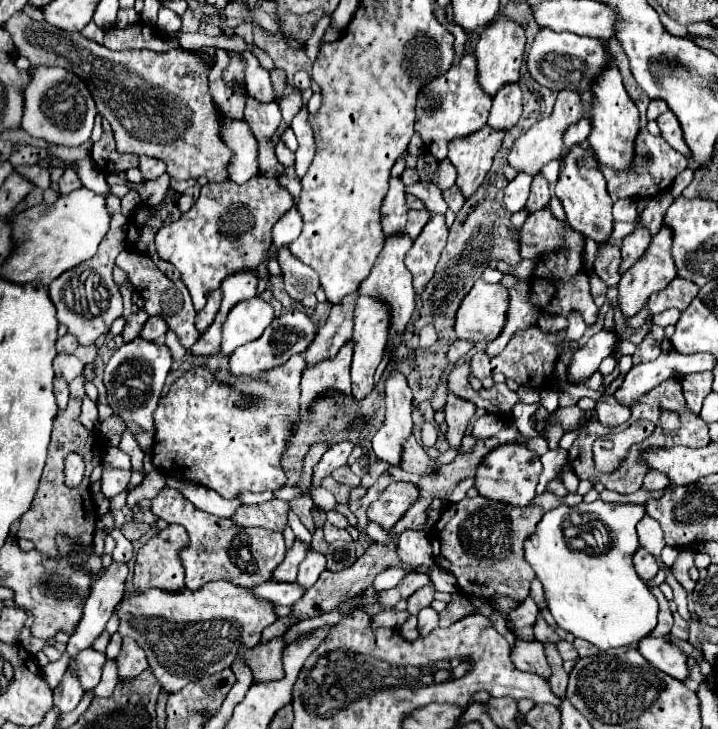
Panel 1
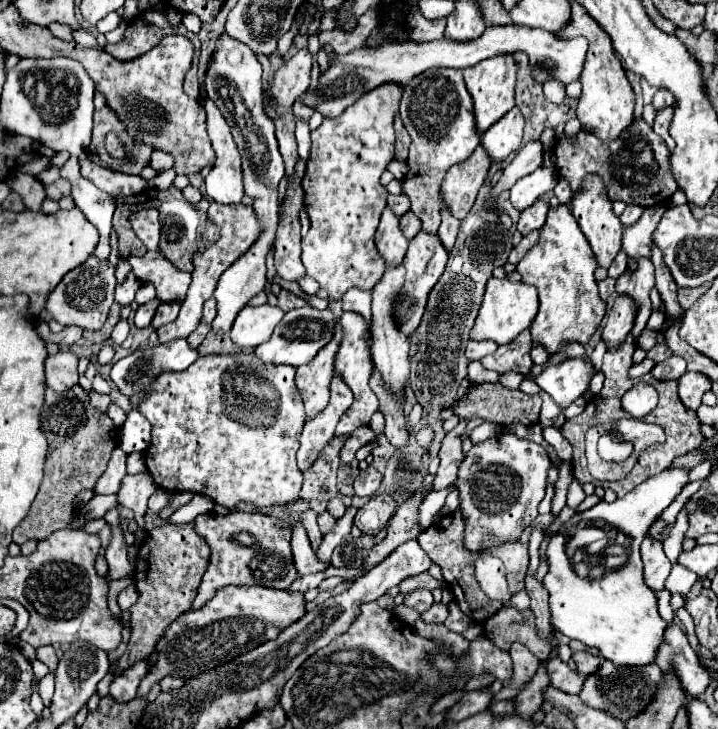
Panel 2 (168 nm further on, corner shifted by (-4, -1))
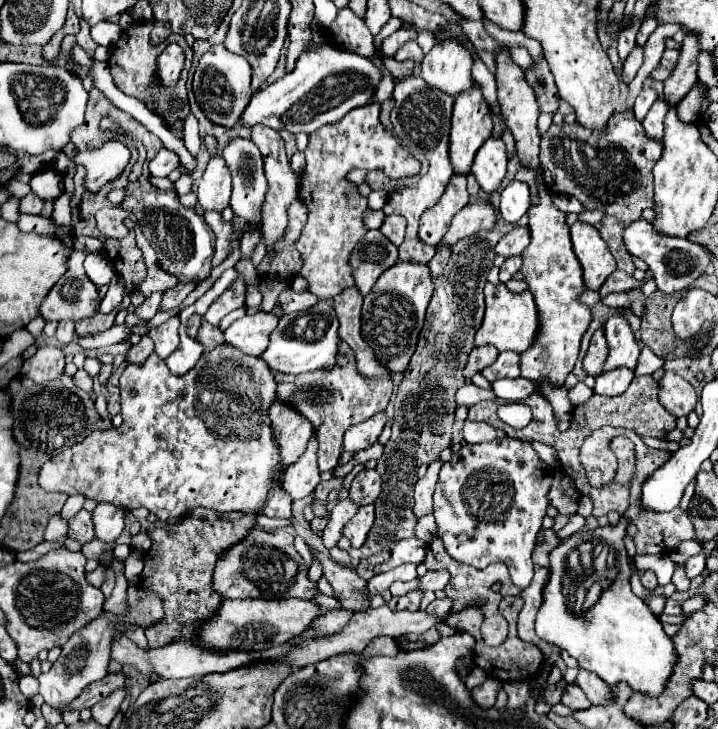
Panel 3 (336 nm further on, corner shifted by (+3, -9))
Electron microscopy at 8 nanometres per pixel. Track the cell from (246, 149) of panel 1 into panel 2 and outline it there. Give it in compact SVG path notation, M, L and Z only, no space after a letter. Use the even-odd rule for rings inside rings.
M205 98L207 110L207 132L217 154L217 162L213 164L209 176L205 178L207 194L213 196L219 204L237 204L243 200L243 170L241 156L235 146L229 124L225 122L221 110L215 106L211 98Z

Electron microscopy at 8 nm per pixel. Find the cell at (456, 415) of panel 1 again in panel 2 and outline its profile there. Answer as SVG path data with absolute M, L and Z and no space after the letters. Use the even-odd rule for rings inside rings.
M459 418L459 424L447 432L447 436L441 442L441 450L439 450L439 458L441 458L441 466L435 474L433 480L433 490L441 490L447 488L449 484L453 484L453 480L457 480L457 472L459 472L459 464L463 462L463 454L461 454L461 436L465 432L467 420Z

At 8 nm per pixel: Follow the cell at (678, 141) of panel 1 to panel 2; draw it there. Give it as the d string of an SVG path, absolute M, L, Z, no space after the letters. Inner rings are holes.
M665 108L665 110L659 110L659 112L657 112L655 124L653 124L653 132L659 134L659 136L665 140L665 144L667 144L669 150L675 148L675 140L673 140L671 134L669 134L669 124L671 124L671 120L673 120L673 110L671 110L671 108Z

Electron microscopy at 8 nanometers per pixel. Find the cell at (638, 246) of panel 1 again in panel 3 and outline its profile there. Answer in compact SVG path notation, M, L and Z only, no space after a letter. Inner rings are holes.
M612 316L604 328L606 328L604 332L608 342L608 356L600 374L610 372L614 368L634 370L640 356L640 346L636 344L636 338L626 320L622 316Z

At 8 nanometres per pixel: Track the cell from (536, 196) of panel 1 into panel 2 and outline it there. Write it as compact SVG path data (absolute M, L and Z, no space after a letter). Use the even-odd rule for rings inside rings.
M537 198L535 204L531 204L525 212L521 212L521 218L519 218L519 224L517 224L517 230L525 236L529 234L531 230L539 230L543 224L545 224L545 218L547 218L547 212L549 212L549 202L543 200L543 198Z

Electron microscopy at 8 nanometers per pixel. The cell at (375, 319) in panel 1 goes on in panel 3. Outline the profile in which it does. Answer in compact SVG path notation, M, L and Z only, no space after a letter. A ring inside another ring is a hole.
M342 342L342 350L338 350L338 364L334 370L316 370L306 374L282 374L274 372L276 380L276 400L288 404L298 414L302 414L314 428L314 436L318 440L318 470L334 470L340 462L342 454L342 438L344 432L366 418L372 418L378 410L388 406L393 393L393 382L388 375L378 378L366 378L356 368L354 350Z

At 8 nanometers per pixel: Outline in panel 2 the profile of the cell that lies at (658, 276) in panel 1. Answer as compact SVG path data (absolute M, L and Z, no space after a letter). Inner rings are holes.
M619 294L615 298L611 314L607 316L607 326L603 328L603 340L607 346L619 346L625 340L635 324L637 310L639 302L635 298L629 298L627 294Z

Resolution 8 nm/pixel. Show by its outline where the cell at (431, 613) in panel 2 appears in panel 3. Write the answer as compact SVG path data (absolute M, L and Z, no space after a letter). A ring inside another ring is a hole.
M436 598L434 602L430 602L430 606L426 610L430 610L432 614L438 614L444 620L448 616L448 612L452 610L452 600L450 598L442 598L442 600Z

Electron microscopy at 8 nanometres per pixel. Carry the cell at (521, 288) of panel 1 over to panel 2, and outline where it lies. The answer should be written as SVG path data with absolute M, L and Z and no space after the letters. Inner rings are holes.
M523 330L513 342L499 346L493 354L481 358L483 368L495 370L495 372L511 372L517 370L521 374L529 374L533 362L531 362L531 330Z

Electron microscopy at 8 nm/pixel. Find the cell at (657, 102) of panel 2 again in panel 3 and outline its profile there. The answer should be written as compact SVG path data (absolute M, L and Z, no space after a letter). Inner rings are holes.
M688 34L684 38L676 68L672 76L664 80L664 100L670 106L676 106L696 84L696 56L700 54L696 42L698 38L694 38L694 34Z

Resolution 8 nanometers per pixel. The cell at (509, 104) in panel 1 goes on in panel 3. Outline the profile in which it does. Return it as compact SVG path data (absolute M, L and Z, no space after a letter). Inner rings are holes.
M488 138L478 150L472 164L472 172L486 194L492 194L498 190L502 178L506 176L506 164L508 160L506 160L504 142L500 138L498 140Z

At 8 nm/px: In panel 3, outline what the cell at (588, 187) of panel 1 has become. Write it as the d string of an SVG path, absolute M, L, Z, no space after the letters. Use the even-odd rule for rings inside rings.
M576 222L570 228L570 236L572 250L582 266L584 286L590 290L600 290L606 278L616 270L616 260L612 258L608 246L602 242L594 226Z

